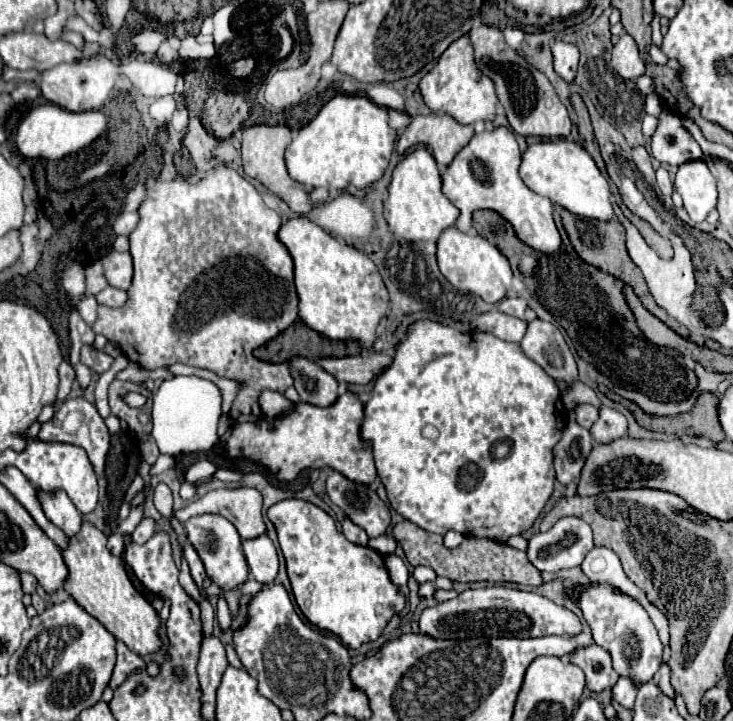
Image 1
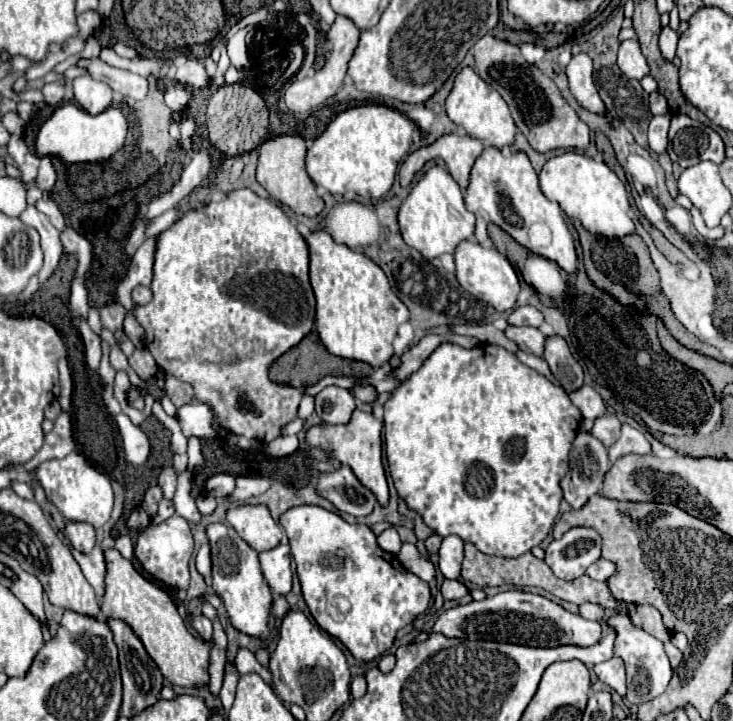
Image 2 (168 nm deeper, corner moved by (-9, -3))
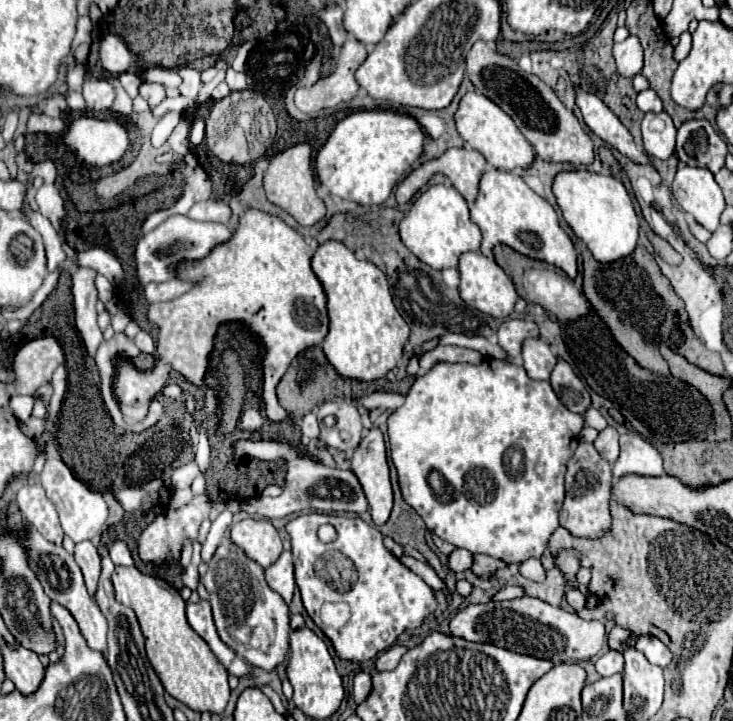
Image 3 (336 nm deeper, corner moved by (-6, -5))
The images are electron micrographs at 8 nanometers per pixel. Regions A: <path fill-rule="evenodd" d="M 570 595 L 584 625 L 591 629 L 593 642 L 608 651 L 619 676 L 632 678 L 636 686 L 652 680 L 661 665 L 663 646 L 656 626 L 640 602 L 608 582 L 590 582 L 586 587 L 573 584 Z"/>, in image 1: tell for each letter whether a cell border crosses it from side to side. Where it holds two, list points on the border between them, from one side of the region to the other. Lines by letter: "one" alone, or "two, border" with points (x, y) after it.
A: one

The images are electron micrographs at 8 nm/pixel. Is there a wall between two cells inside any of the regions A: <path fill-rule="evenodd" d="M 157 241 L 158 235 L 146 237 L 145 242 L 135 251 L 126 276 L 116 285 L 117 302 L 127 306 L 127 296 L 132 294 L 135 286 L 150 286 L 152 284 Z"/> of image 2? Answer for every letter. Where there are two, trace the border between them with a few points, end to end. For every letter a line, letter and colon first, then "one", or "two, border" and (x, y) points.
A: one

